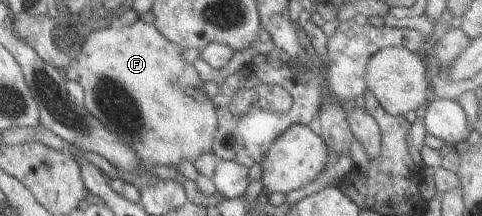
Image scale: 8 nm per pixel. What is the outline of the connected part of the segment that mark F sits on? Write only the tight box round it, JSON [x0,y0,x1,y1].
[64,20,217,167]

